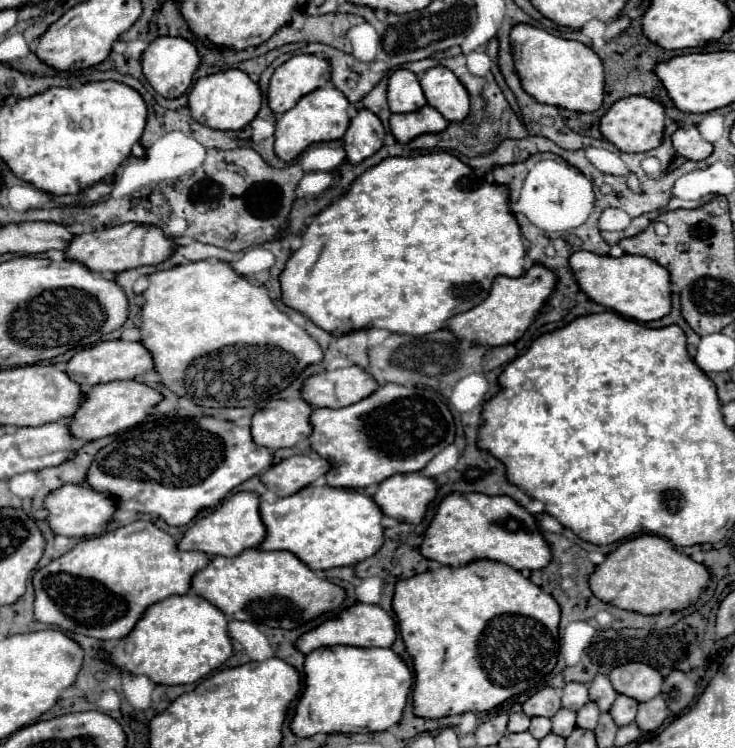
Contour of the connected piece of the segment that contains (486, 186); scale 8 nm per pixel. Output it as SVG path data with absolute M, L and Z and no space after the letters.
M435 152L435 154L415 156L415 158L399 158L399 156L385 158L377 166L363 172L357 180L353 180L353 184L339 198L339 202L321 210L313 218L313 222L305 228L303 242L297 250L291 252L283 272L279 276L279 284L281 284L281 302L293 310L299 310L315 326L323 328L329 334L341 336L341 334L357 332L363 328L385 328L391 334L421 336L421 334L435 332L435 330L443 328L451 316L467 312L473 306L481 304L489 296L491 282L495 276L503 274L503 276L517 278L523 274L523 270L525 270L525 246L521 240L519 226L515 224L515 216L509 212L509 190L507 190L507 186L483 182L459 158L455 158L447 152Z

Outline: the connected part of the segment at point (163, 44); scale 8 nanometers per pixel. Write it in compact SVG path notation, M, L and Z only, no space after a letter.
M161 36L155 38L153 42L147 44L143 56L141 56L141 68L149 84L157 94L163 98L177 98L187 92L187 88L193 82L193 74L199 66L199 54L195 46L183 38L171 38L171 36Z

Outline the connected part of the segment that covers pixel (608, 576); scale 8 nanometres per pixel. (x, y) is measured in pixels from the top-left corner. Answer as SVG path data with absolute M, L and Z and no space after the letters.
M641 534L619 544L589 578L591 592L607 604L639 614L659 614L661 610L683 610L703 592L709 572L703 564L677 552L665 538Z

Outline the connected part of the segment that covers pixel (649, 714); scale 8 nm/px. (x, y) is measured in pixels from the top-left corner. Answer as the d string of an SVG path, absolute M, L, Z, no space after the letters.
M655 696L655 698L639 704L639 712L637 712L635 722L639 724L641 730L653 732L665 722L667 714L669 714L669 710L667 710L667 704L665 704L663 696Z

